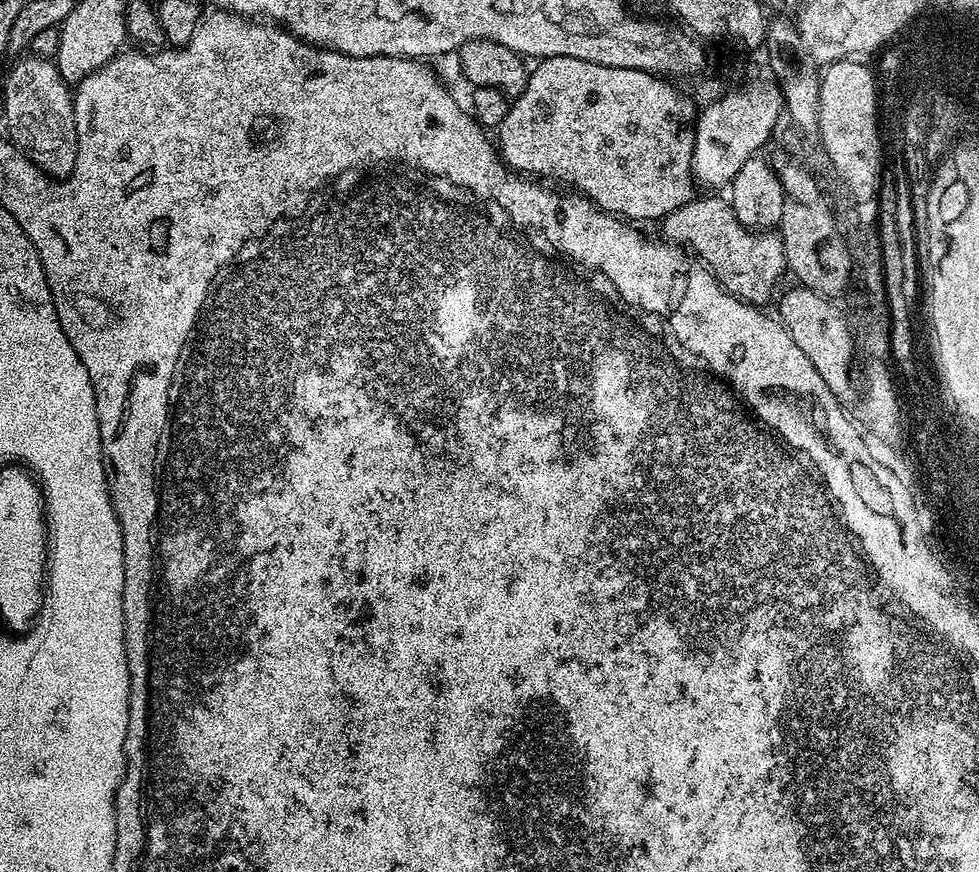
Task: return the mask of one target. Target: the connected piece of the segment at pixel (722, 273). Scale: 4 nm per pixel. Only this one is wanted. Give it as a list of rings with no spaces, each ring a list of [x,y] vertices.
[[[708,194],[705,200],[693,198],[664,217],[663,239],[683,245],[699,263],[716,275],[717,282],[732,296],[746,304],[764,306],[772,295],[777,295],[776,287],[786,276],[788,264],[783,239],[779,231],[756,231],[738,222],[731,203],[727,199],[715,200],[712,196],[715,195]]]

